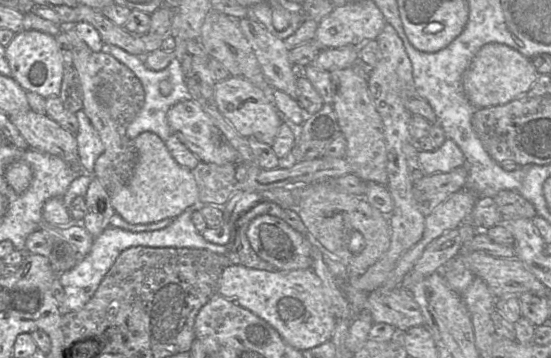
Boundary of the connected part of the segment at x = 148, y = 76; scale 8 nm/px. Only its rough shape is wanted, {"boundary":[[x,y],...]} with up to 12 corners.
{"boundary":[[111,44],[102,51],[140,80],[144,104],[126,129],[133,141],[172,134],[168,110],[191,99],[179,57],[163,70]]}

